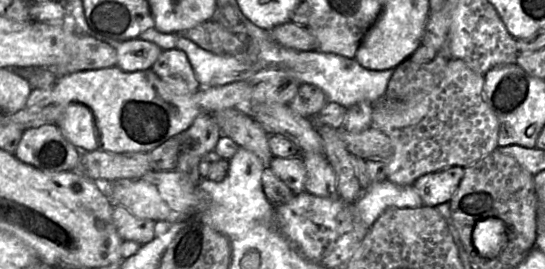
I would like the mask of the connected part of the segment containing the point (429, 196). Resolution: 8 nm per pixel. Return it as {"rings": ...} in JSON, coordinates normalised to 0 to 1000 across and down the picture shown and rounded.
{"rings":[[[826,621],[769,658],[758,691],[769,721],[776,766],[798,770],[824,751],[851,654],[851,625]]]}

